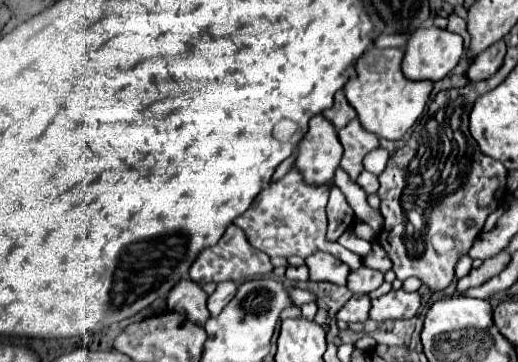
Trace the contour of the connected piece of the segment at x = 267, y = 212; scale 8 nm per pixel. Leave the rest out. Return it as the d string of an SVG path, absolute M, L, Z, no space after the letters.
M291 169L283 179L265 187L255 197L255 201L251 203L247 213L243 213L235 221L235 225L241 227L247 235L247 241L253 247L261 249L263 253L281 251L281 253L267 253L269 257L299 255L305 259L315 251L325 251L325 253L331 253L333 257L341 259L343 263L347 263L351 269L359 269L359 267L363 267L361 255L341 247L339 243L331 243L325 239L325 233L327 233L327 217L325 217L327 197L329 197L329 183L321 185L321 187L309 187L303 183L303 177L299 175L299 171Z

